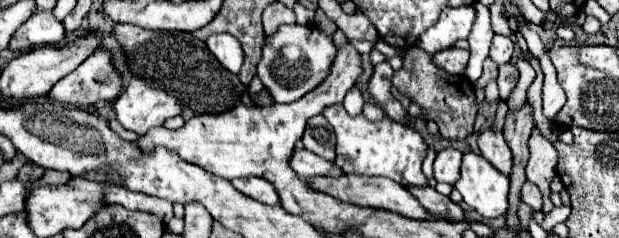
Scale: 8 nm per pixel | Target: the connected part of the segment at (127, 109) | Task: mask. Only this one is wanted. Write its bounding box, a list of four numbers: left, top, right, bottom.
[115,77,183,135]

